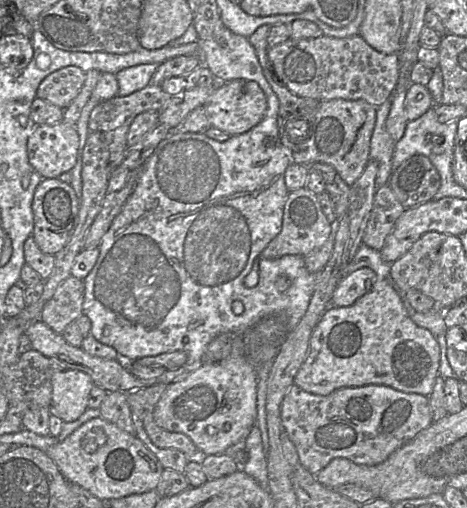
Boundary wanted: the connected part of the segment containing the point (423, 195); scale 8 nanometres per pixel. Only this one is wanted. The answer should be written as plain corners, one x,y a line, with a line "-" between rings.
415,155
394,169
387,184
407,209
433,200
441,177
428,157

